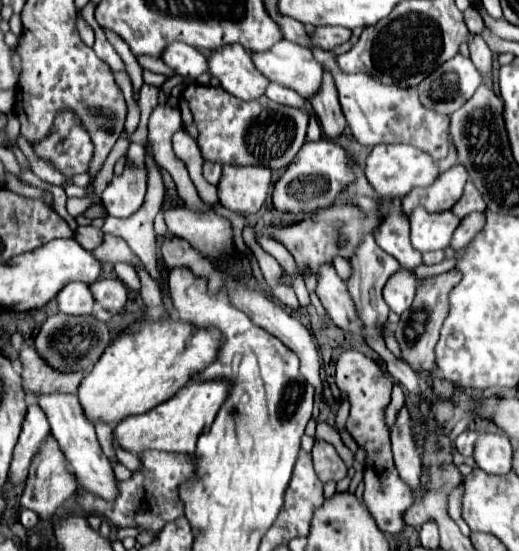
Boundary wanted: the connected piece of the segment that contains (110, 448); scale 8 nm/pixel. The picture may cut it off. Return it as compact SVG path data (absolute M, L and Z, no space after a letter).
M97 423L95 425L95 431L104 455L107 458L116 458L112 426L104 423Z

